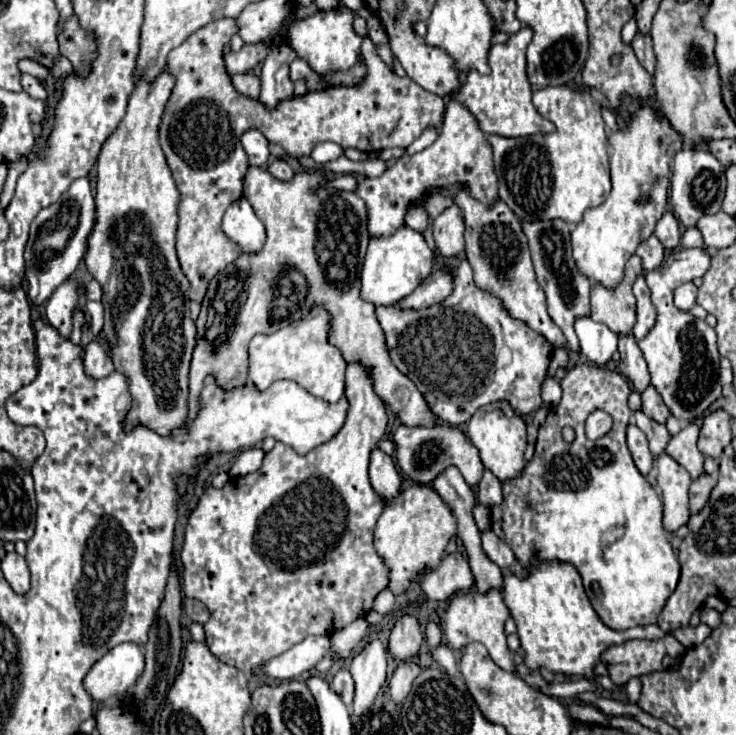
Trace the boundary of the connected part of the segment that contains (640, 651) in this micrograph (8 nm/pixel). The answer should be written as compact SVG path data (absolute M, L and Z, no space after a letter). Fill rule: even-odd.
M664 636L660 640L628 640L620 646L610 646L608 650L604 650L600 662L606 664L610 680L614 684L626 684L632 676L642 676L642 674L650 674L650 672L660 670L662 668L662 658L666 654L676 658L676 656L682 656L684 652L686 652L686 648L672 636Z

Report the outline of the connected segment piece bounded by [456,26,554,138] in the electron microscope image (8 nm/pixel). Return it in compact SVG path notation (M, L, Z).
M524 26L520 32L512 34L504 44L494 44L488 56L490 74L480 74L472 70L456 94L456 98L462 104L466 104L470 112L478 118L480 128L486 134L516 138L516 136L530 136L536 132L554 130L552 122L540 116L540 112L532 104L532 84L528 82L528 76L526 76L526 48L532 40L532 34L534 34L532 28Z

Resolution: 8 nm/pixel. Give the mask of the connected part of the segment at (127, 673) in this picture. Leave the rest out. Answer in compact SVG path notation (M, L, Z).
M132 642L120 644L90 668L84 678L84 690L92 696L94 702L106 702L124 696L136 684L142 670L142 648Z

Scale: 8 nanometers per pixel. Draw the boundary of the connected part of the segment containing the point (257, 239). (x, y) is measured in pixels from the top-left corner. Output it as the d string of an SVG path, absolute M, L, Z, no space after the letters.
M238 198L230 204L222 220L222 230L228 238L238 242L244 252L260 250L266 238L264 222L256 216L254 208L246 198Z

